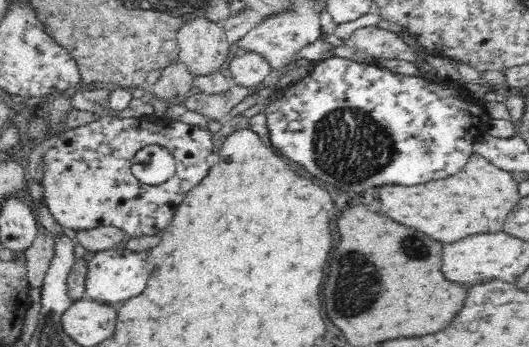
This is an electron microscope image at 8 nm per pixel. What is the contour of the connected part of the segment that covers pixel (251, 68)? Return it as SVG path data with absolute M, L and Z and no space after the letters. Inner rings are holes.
M253 50L238 52L231 60L232 80L243 86L253 86L261 82L270 72L267 56Z

